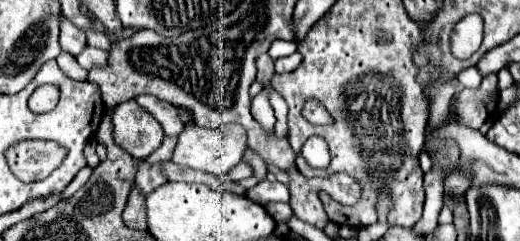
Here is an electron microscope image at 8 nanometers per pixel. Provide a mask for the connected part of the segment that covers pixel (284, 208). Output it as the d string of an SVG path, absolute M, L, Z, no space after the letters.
M270 202L266 210L275 221L286 220L293 214L289 202Z

